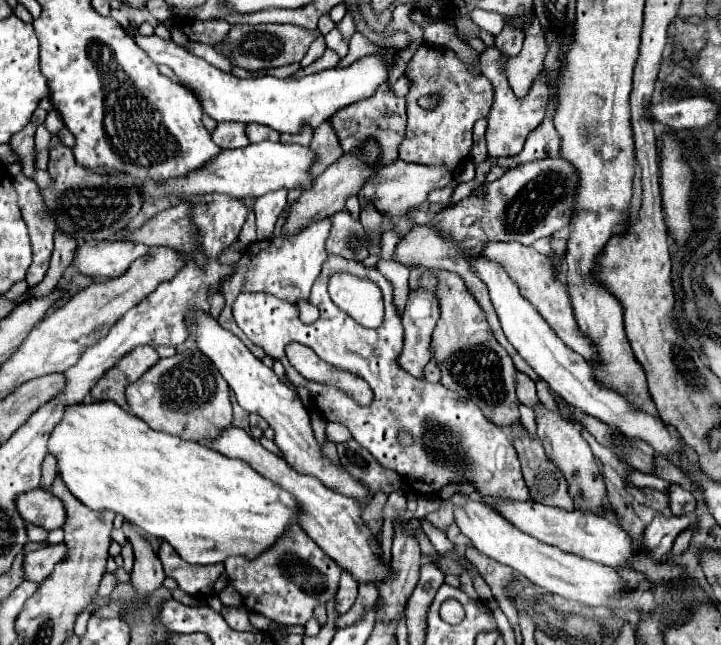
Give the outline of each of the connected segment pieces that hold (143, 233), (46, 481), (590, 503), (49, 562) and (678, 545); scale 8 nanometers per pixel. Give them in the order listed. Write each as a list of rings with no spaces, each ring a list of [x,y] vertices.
[[[178,202],[176,206],[158,212],[154,218],[142,224],[142,228],[134,232],[122,230],[116,236],[116,240],[132,240],[148,246],[166,246],[190,254],[192,246],[196,244],[196,230],[188,220],[188,212],[190,212],[190,204]]]
[[[46,454],[44,462],[42,462],[42,486],[48,488],[54,478],[56,478],[56,456]]]
[[[536,404],[536,406],[532,406],[532,410],[536,414],[536,428],[538,428],[536,434],[540,436],[540,440],[544,444],[546,456],[556,464],[556,468],[560,468],[560,472],[568,480],[568,490],[570,490],[574,504],[582,510],[590,510],[596,514],[596,508],[600,508],[600,504],[608,498],[606,498],[604,478],[600,476],[600,470],[596,466],[596,460],[594,460],[590,446],[582,438],[576,424],[566,420],[560,414],[560,410],[548,410],[544,404]]]
[[[56,544],[56,546],[48,546],[42,550],[32,550],[24,554],[24,580],[30,582],[42,582],[44,578],[48,578],[52,574],[52,568],[56,562],[60,562],[64,558],[64,544]]]
[[[688,528],[688,530],[685,530],[682,532],[674,541],[672,550],[670,551],[670,555],[679,555],[683,553],[686,549],[688,549],[690,539],[692,537],[692,528]]]

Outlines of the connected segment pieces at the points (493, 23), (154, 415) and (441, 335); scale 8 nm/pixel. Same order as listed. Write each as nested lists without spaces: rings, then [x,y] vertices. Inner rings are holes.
[[[480,8],[472,10],[472,12],[468,14],[468,18],[470,18],[476,26],[480,26],[480,28],[488,30],[490,34],[498,34],[504,26],[502,16],[494,12],[480,10]]]
[[[184,350],[172,358],[160,358],[138,382],[128,386],[126,400],[130,412],[150,428],[190,442],[214,440],[232,424],[230,388],[212,360],[200,350]],[[146,386],[150,386],[150,396],[146,396]]]
[[[432,270],[438,284],[434,296],[440,304],[440,318],[432,332],[430,352],[442,372],[442,384],[462,396],[468,396],[498,426],[508,426],[520,418],[514,386],[514,364],[508,352],[496,342],[486,314],[466,288],[464,280],[448,270]]]

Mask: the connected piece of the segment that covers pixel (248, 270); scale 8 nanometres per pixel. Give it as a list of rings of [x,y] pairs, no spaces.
[[[324,218],[318,222],[312,222],[310,226],[306,226],[304,230],[300,230],[294,236],[278,236],[278,238],[270,238],[270,240],[262,240],[262,242],[254,242],[252,246],[248,246],[248,250],[242,254],[242,258],[236,262],[236,276],[232,276],[232,280],[228,280],[228,284],[224,284],[224,298],[226,298],[226,308],[222,310],[218,322],[222,328],[230,330],[232,334],[236,334],[248,348],[250,352],[262,360],[266,356],[266,352],[262,348],[258,348],[256,344],[252,344],[242,330],[238,328],[238,324],[232,318],[232,302],[236,300],[236,296],[240,292],[266,292],[266,294],[274,294],[276,298],[284,298],[288,302],[298,302],[300,298],[308,298],[310,296],[310,288],[314,284],[314,280],[320,276],[322,264],[326,262],[328,254],[324,250],[324,244],[328,240],[332,228],[332,220]]]

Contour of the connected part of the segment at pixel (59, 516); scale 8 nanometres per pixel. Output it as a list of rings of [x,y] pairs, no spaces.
[[[42,488],[26,492],[24,496],[18,496],[16,506],[26,522],[38,524],[46,530],[62,528],[66,522],[64,504],[54,494]]]

